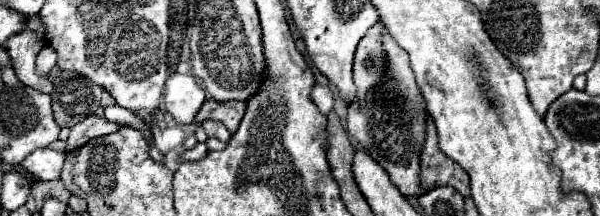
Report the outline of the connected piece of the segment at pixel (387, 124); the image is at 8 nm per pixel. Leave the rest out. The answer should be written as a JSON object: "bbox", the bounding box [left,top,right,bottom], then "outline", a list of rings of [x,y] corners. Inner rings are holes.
{"bbox":[346,29,428,199],"outline":[[[382,29],[382,47],[386,53],[386,75],[380,83],[366,93],[364,103],[358,99],[348,107],[346,131],[366,149],[366,153],[390,175],[390,181],[398,187],[404,197],[418,199],[428,193],[420,185],[420,155],[426,137],[426,101],[416,85],[414,73],[410,69],[408,53]],[[382,97],[382,99],[378,99]]]}

